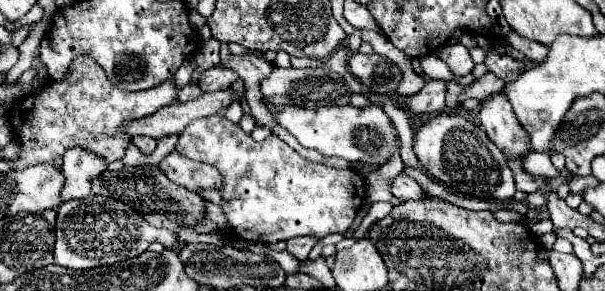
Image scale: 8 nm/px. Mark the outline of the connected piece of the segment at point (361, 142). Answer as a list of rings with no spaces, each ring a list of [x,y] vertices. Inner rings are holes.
[[[264,102],[268,112],[274,116],[278,126],[288,130],[304,148],[318,150],[324,156],[340,156],[348,162],[368,162],[368,164],[384,164],[394,152],[394,128],[384,110],[376,104],[366,108],[354,106],[322,106],[322,108],[296,108],[284,106],[276,108]]]

